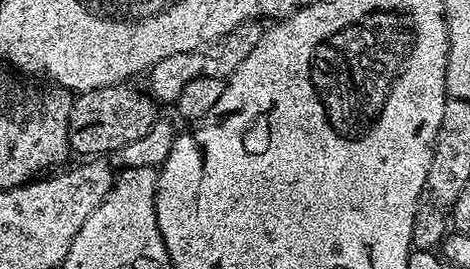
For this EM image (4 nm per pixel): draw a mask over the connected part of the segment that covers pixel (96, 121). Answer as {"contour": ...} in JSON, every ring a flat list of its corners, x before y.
{"contour":[[124,82,111,86,101,86,97,90,80,92,72,99,67,119,67,137,72,153,80,152,83,158,99,158,103,152,117,154,129,142,137,142,144,134,149,134,155,121,160,119,161,108,142,87,134,88,134,83]]}

